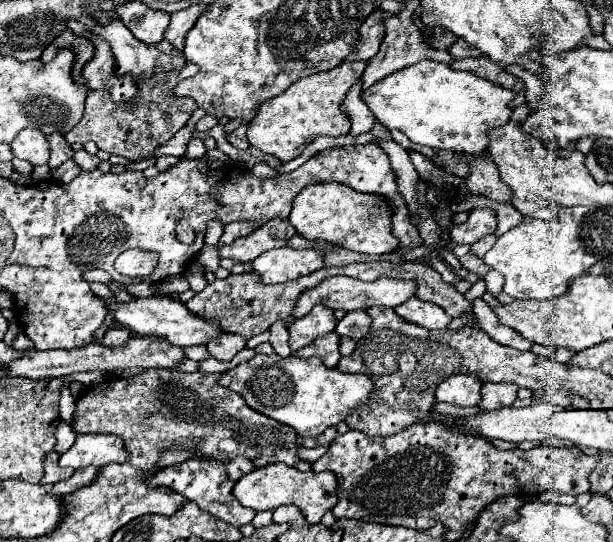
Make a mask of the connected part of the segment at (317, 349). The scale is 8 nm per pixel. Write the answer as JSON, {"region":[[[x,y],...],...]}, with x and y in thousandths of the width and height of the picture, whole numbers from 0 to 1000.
{"region":[[[546,613],[517,624],[507,638],[498,638],[481,649],[488,661],[504,661],[504,657],[520,657],[533,679],[546,679],[556,653],[553,653],[553,620]]]}

